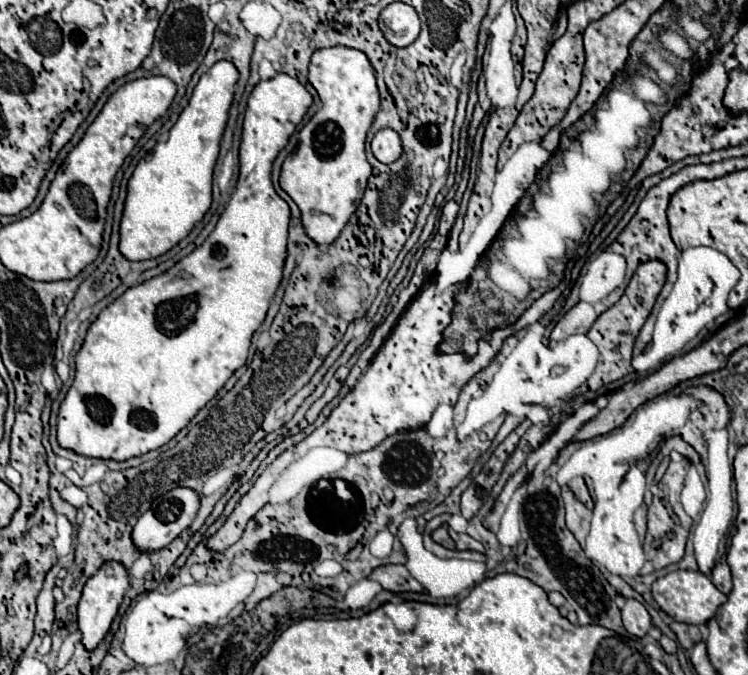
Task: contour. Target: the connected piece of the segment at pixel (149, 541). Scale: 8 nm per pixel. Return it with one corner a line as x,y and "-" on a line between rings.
177,487
161,497
157,497
151,505
153,509
149,509
147,513
143,513
139,517
139,521
135,523
133,527
133,533
131,533
131,539
135,541
135,547
143,553
149,553
149,551
159,551
163,547
167,547
175,537
179,537
179,533
183,529
187,529
191,525
191,521
195,519
197,515
197,509
199,509
199,495
193,491
193,489
185,489
185,487

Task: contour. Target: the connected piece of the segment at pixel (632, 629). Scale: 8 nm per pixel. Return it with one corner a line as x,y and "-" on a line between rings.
627,599
625,607
621,609
621,615
623,615
623,627
635,637
645,637
653,625
651,615
637,599

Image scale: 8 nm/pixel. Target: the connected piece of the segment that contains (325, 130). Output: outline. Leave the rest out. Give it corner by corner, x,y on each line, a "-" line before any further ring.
349,47
317,49
309,65
309,83
321,97
321,109
301,129
295,159
285,159
279,185
301,209
301,221
307,237
311,237
317,245
331,245
337,241
349,217
355,213
371,177
371,165
365,159
365,137
375,113
379,111
379,91
375,85
375,71
367,57
361,51

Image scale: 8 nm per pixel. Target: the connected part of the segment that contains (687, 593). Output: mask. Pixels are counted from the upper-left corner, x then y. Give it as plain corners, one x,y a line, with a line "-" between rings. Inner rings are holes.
671,571
665,577
657,579
653,583
653,599
675,621
693,623
693,625
707,623
715,615
717,607
723,605
723,601
727,601
727,597
711,583
709,577
695,571

